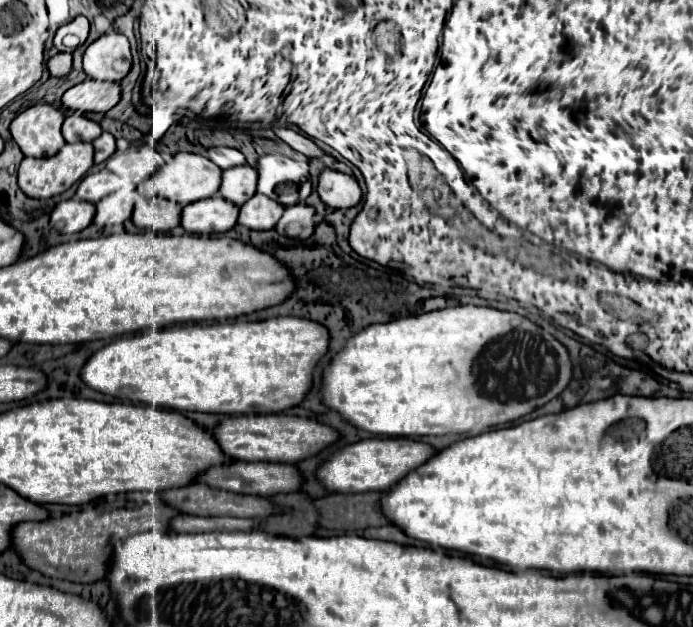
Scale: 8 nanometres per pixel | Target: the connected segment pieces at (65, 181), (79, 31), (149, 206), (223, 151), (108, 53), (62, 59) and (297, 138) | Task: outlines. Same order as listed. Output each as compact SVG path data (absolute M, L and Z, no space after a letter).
M78 142L62 146L62 150L50 158L24 158L18 168L18 186L30 198L52 198L66 192L78 182L94 164L94 147L91 142Z
M76 16L72 22L68 22L68 24L64 24L64 26L60 26L56 30L56 34L54 34L54 48L62 50L62 52L74 52L74 48L68 48L68 46L62 44L62 38L72 34L72 36L76 36L80 40L80 44L84 44L86 38L88 38L88 32L90 32L88 20L84 16Z
M150 198L142 200L134 206L132 220L140 230L154 230L154 232L170 232L180 224L182 208L164 198Z
M210 148L208 150L208 158L218 164L222 170L226 168L234 168L234 166L240 166L240 164L246 164L246 158L240 150L236 148Z
M120 32L102 34L84 52L84 72L94 80L120 82L132 66L130 42Z
M56 54L48 60L46 66L50 76L66 76L72 68L72 54Z
M282 128L276 134L278 134L280 140L284 140L286 144L290 144L294 150L302 152L308 158L322 158L322 156L326 156L326 152L314 140L310 140L308 136L300 134L300 132L294 132L290 128Z

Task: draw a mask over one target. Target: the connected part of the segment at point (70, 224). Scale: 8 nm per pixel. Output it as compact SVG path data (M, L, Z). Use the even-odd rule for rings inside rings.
M74 198L64 200L54 208L50 216L50 226L60 234L74 234L90 226L90 222L94 220L94 212L96 208L90 202Z

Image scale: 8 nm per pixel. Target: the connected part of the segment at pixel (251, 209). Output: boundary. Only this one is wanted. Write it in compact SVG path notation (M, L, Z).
M254 194L242 208L238 222L250 230L272 230L280 216L284 212L284 206L270 200L268 196Z

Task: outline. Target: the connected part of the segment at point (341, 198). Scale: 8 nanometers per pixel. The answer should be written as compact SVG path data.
M322 170L318 182L318 194L326 206L332 208L352 208L360 202L362 190L352 176L336 170Z

